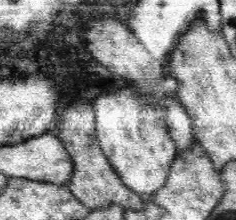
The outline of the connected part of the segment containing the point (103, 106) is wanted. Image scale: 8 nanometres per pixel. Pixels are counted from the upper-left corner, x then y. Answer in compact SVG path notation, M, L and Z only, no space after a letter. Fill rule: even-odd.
M123 91L101 94L101 97L98 96L93 102L96 122L95 139L99 141L104 155L111 160L112 167L115 168L119 178L131 189L131 192L137 193L142 198L155 194L164 187L171 165L179 151L178 145L171 137L171 132L168 131L166 121L163 121L161 115L157 113L157 107L145 101L145 97L141 97L139 93L123 93Z

